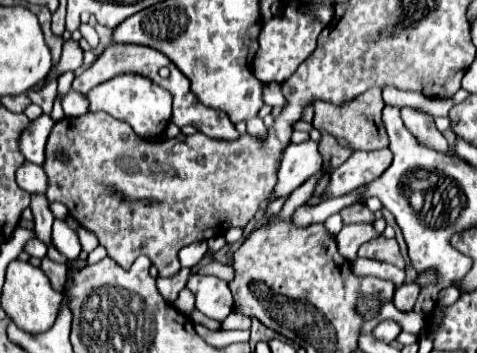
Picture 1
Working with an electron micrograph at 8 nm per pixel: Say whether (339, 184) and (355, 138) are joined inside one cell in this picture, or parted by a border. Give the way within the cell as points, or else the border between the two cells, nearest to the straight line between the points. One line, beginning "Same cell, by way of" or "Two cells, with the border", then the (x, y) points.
Two cells, with the border (329, 173), (332, 173), (336, 168), (338, 168), (338, 166), (341, 166), (352, 155), (353, 151), (370, 151), (371, 149), (382, 149), (388, 147)

